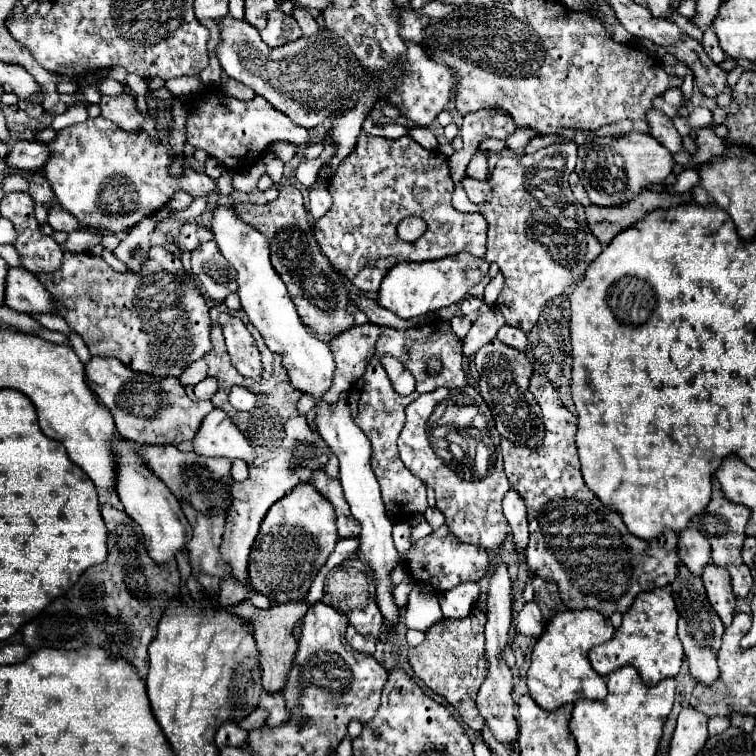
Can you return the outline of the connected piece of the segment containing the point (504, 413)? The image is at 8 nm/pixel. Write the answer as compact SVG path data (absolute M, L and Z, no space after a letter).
M495 338L493 342L481 346L481 350L475 356L475 368L479 372L479 392L481 392L483 400L487 402L487 406L491 408L497 432L503 438L517 442L521 446L533 448L533 446L541 444L545 426L543 426L541 410L533 398L533 394L527 390L529 378L533 374L533 368L531 368L531 362L527 360L527 356L511 346L501 344Z

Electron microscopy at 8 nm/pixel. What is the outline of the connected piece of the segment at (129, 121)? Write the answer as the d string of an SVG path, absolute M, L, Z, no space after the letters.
M121 94L121 96L103 96L99 102L101 108L101 116L111 120L115 126L127 130L127 132L137 132L141 130L141 122L145 118L151 118L151 114L139 114L135 110L135 100L129 94Z

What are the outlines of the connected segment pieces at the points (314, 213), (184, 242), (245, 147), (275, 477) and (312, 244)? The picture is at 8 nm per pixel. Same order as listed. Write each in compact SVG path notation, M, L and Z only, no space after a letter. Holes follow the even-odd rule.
M315 182L309 190L309 214L311 214L311 218L313 220L321 218L329 210L329 206L331 206L329 190L323 184L317 186L317 182Z
M183 224L179 230L179 236L175 238L175 244L181 252L193 252L199 244L213 238L213 232L201 224Z
M211 90L207 100L197 102L189 112L187 142L193 144L195 148L203 148L209 156L217 158L225 168L233 172L251 168L259 160L261 152L265 152L267 146L277 140L295 146L303 146L303 142L311 144L309 130L295 126L289 116L275 110L261 96L255 96L255 100L251 102L243 102L243 100L227 98L221 90Z
M223 302L215 304L211 308L211 320L215 322L213 324L213 330L211 330L211 342L213 342L213 350L205 356L205 362L209 366L209 372L207 376L213 376L219 384L219 390L217 394L213 396L213 406L215 408L221 408L229 414L229 418L233 420L233 424L241 430L241 434L245 434L245 438L249 440L249 444L255 448L257 452L257 458L253 460L253 464L249 466L249 478L243 480L243 482L235 482L231 486L231 494L233 494L233 504L229 506L227 510L227 524L225 524L225 534L223 534L223 544L221 544L221 554L223 554L223 560L227 560L233 570L231 570L231 576L235 580L239 580L243 586L249 586L249 580L247 580L247 560L249 560L249 552L251 552L251 544L255 542L257 538L257 532L259 532L259 526L263 522L263 516L267 514L267 510L277 502L281 500L287 492L291 492L297 484L301 482L309 482L311 480L311 474L313 470L317 468L323 468L327 464L327 448L321 440L321 436L317 432L313 432L307 424L307 418L303 418L299 412L297 412L297 402L299 398L303 396L299 390L295 390L289 382L289 376L287 376L287 370L285 366L281 366L281 358L277 358L277 354L273 354L261 334L249 326L247 322L247 314L243 310L229 310ZM221 312L227 312L231 316L237 316L251 332L251 336L255 338L257 342L257 348L259 348L259 354L261 354L261 362L263 362L263 372L261 372L261 378L245 378L241 376L231 360L229 360L229 354L225 350L225 340L223 340L223 332L221 332L221 326L217 324L217 316ZM233 386L245 386L249 388L251 392L255 394L265 394L265 400L255 408L255 410L249 410L249 412L239 412L235 410L231 404L229 404L229 392ZM297 444L309 444L317 450L317 454L313 454L313 458L309 458L309 462L305 462L305 466L301 466L301 470L293 470L289 466L289 462L293 460L293 450L297 448Z
M281 186L279 196L269 204L243 204L241 200L235 200L233 204L237 208L237 216L257 228L271 246L271 264L285 282L291 300L295 302L295 308L301 316L301 320L311 326L321 336L335 336L347 328L353 326L353 314L347 314L349 298L347 288L341 282L341 276L335 272L327 256L321 252L311 226L309 226L309 214L303 206L303 196L295 186Z

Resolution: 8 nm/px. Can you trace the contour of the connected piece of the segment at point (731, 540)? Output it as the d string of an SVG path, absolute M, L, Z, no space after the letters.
M713 478L713 498L711 498L709 506L691 520L691 526L697 528L709 540L713 562L717 566L729 570L729 574L733 578L733 592L735 592L737 598L745 598L751 592L751 586L753 586L751 570L741 560L741 546L743 546L743 540L745 540L747 520L749 520L749 508L747 506L737 506L737 504L729 502L723 496L721 484L715 478Z

